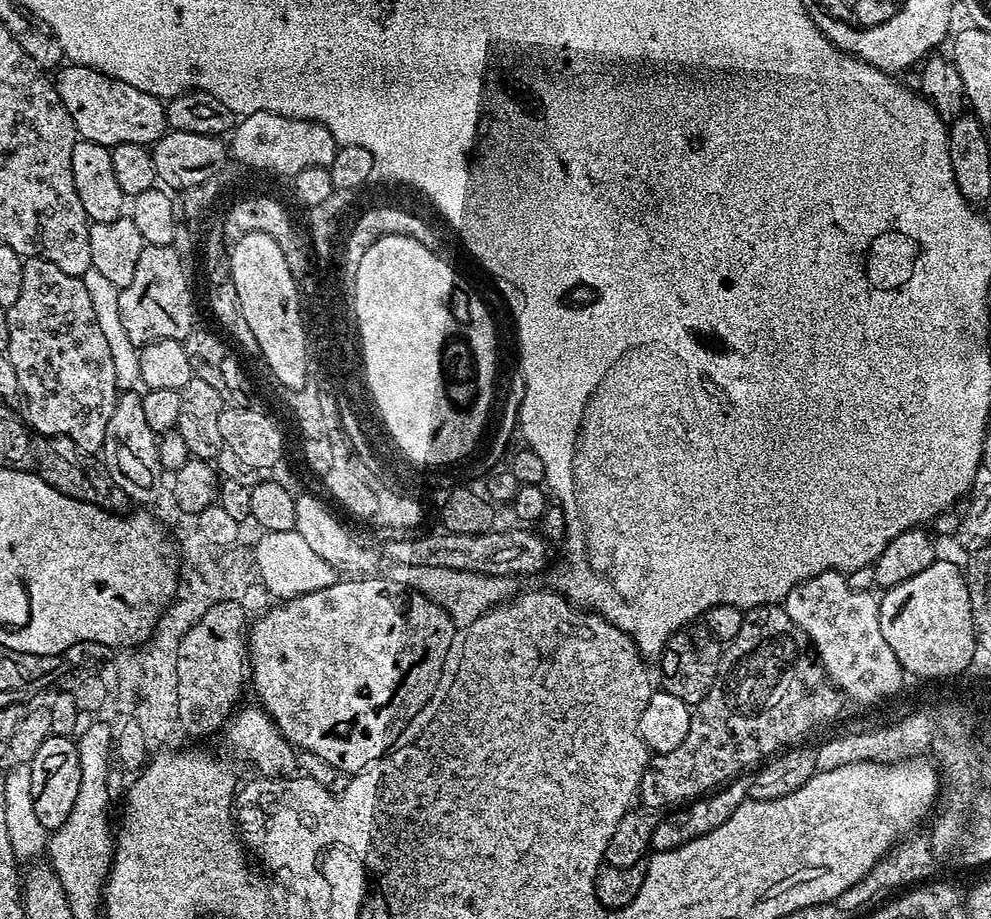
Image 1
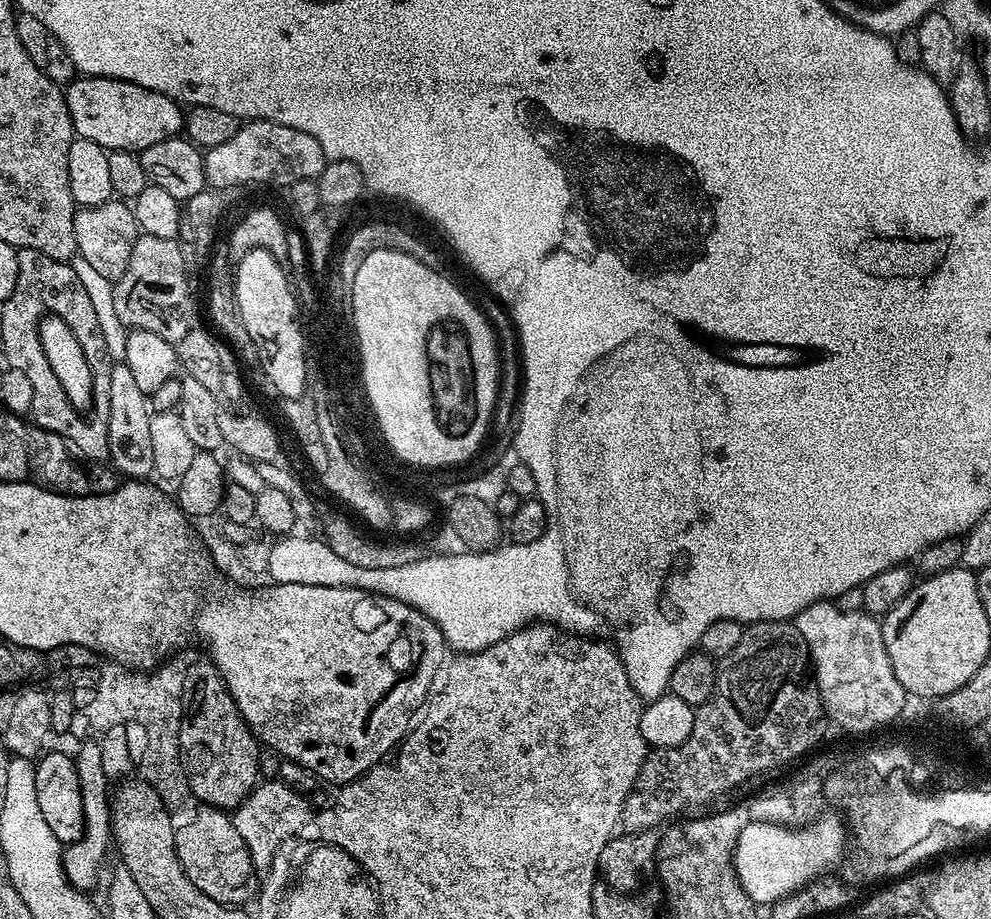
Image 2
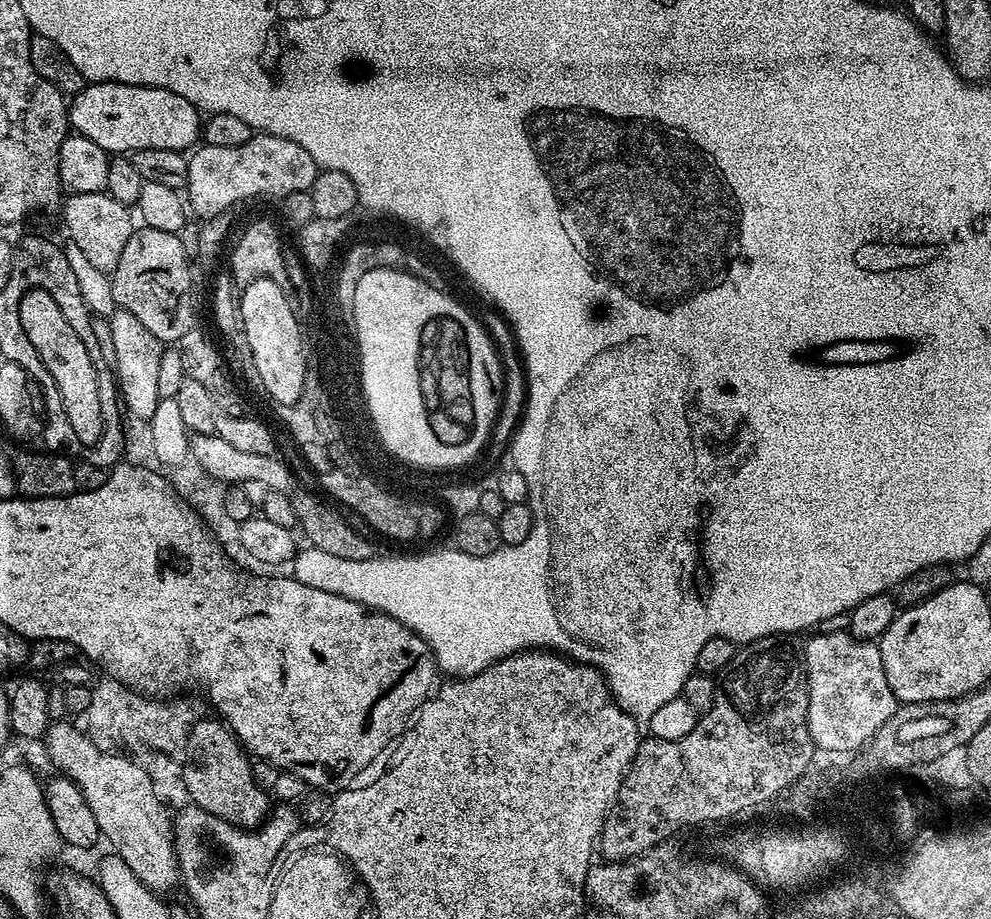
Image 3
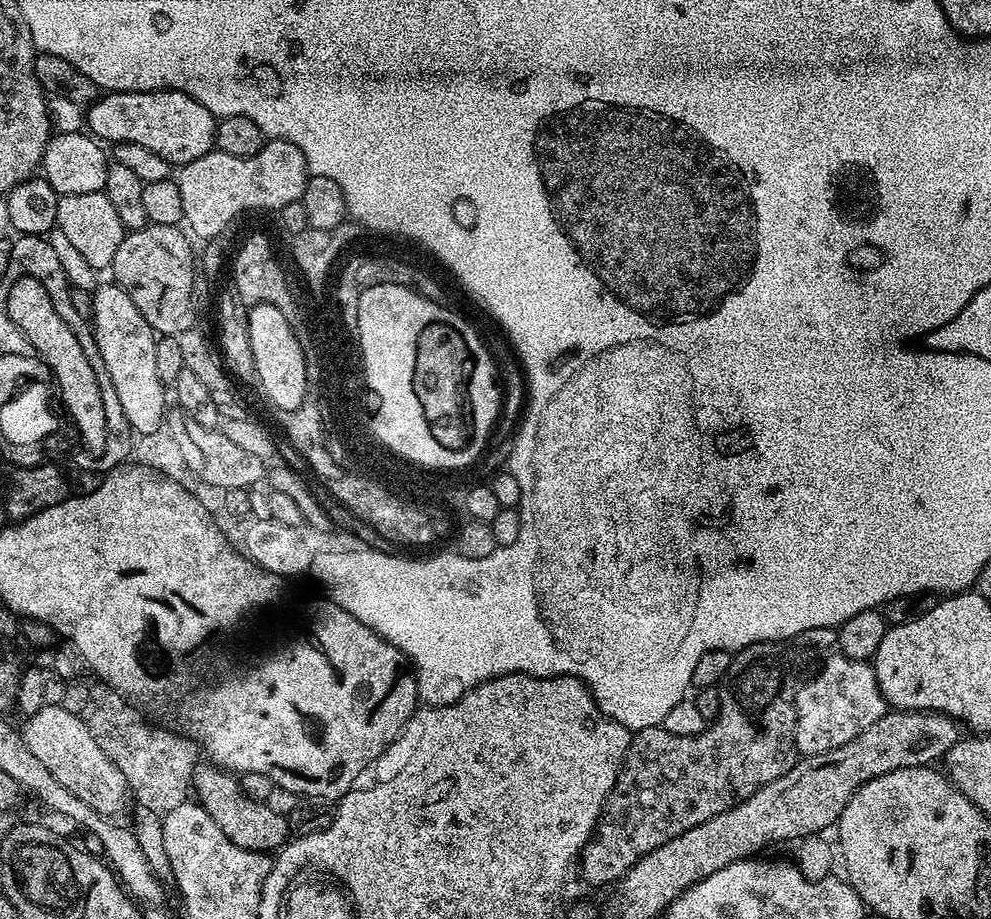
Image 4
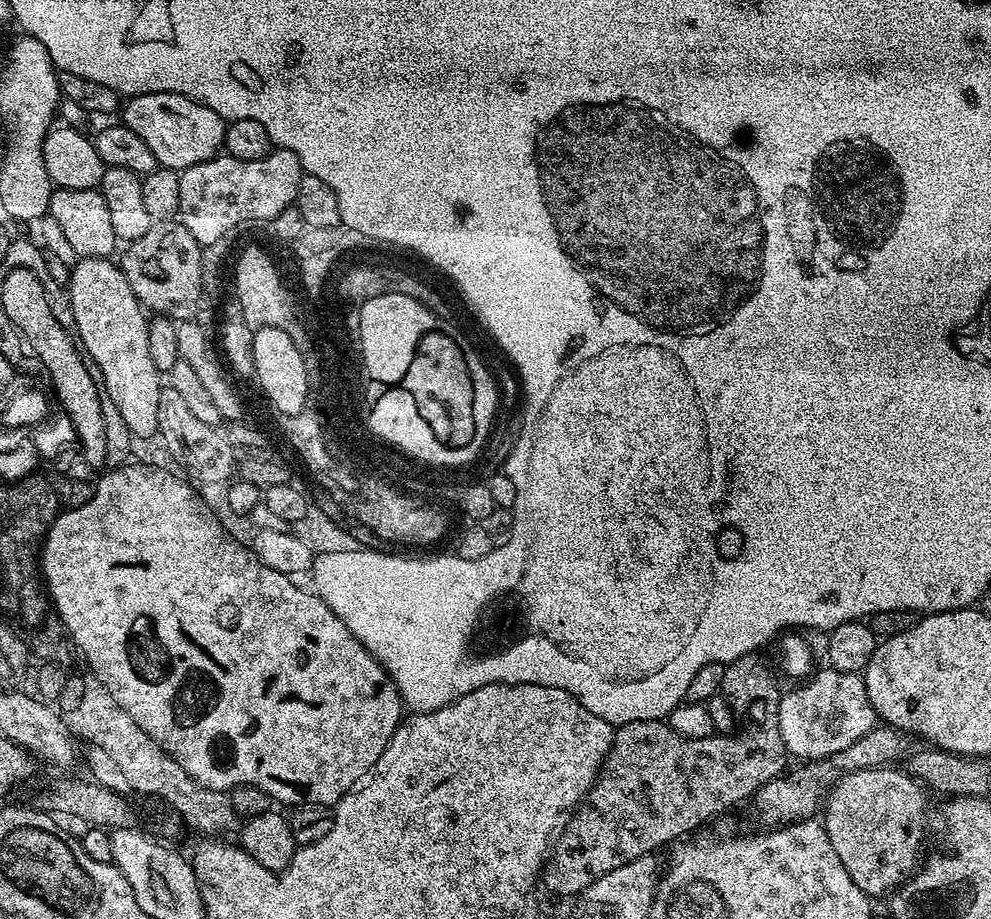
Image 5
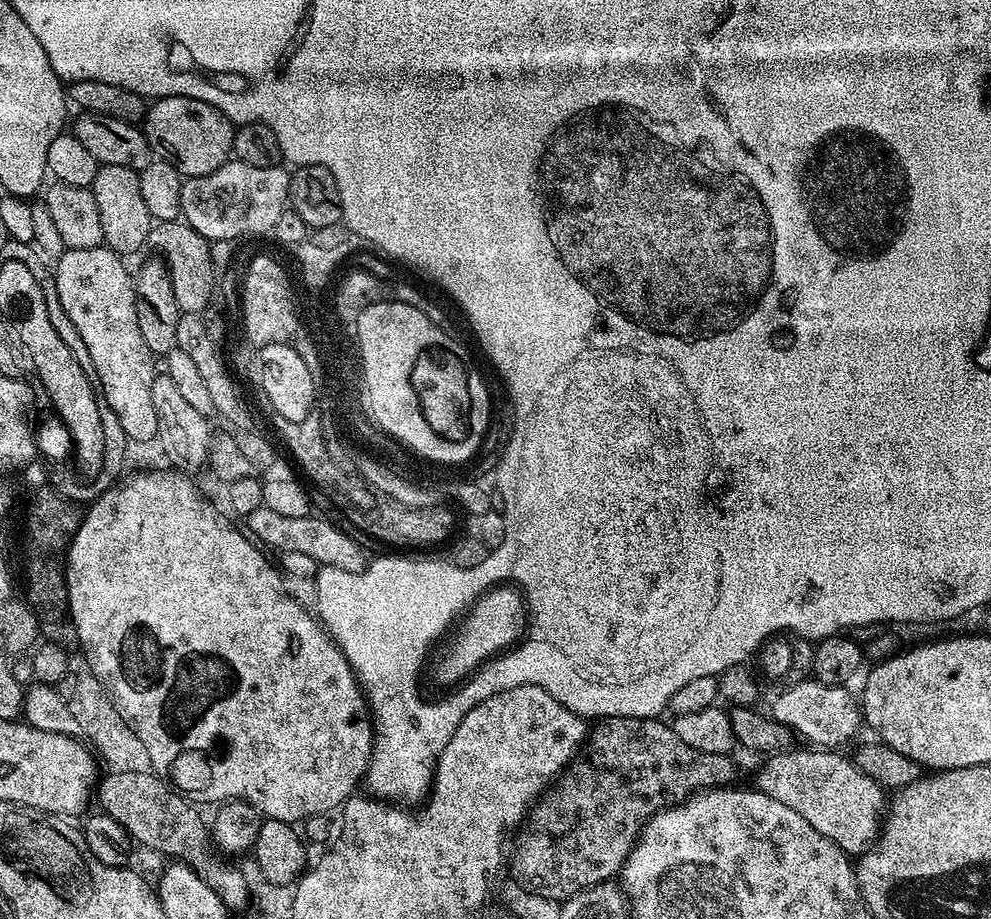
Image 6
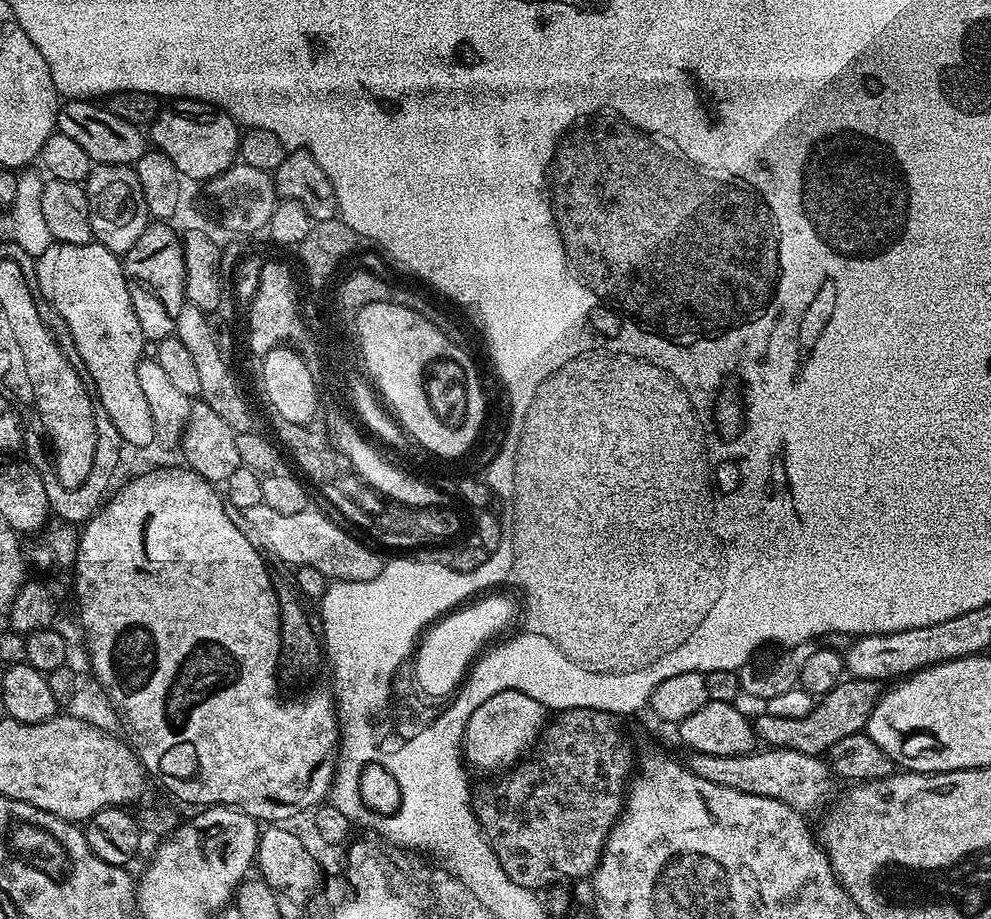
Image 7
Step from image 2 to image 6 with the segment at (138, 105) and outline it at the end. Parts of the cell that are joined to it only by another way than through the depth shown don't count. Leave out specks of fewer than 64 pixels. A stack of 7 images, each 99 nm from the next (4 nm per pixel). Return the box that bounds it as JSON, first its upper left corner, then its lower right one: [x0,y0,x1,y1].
[142,96,232,178]

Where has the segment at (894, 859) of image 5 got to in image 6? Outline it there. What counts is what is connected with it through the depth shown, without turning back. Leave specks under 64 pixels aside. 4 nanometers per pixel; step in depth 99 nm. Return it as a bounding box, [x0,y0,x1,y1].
[755,746,886,858]

